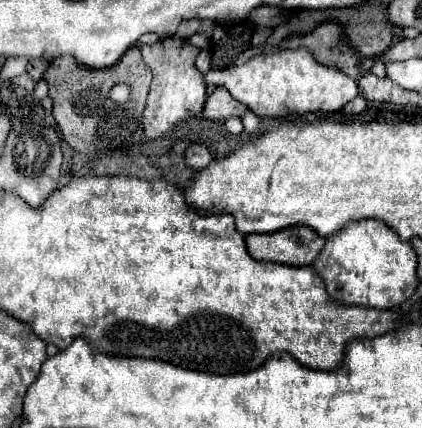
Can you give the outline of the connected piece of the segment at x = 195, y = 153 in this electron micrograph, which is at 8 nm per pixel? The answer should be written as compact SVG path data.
M192 144L192 148L186 150L186 164L194 170L202 170L212 162L212 152L204 144Z

